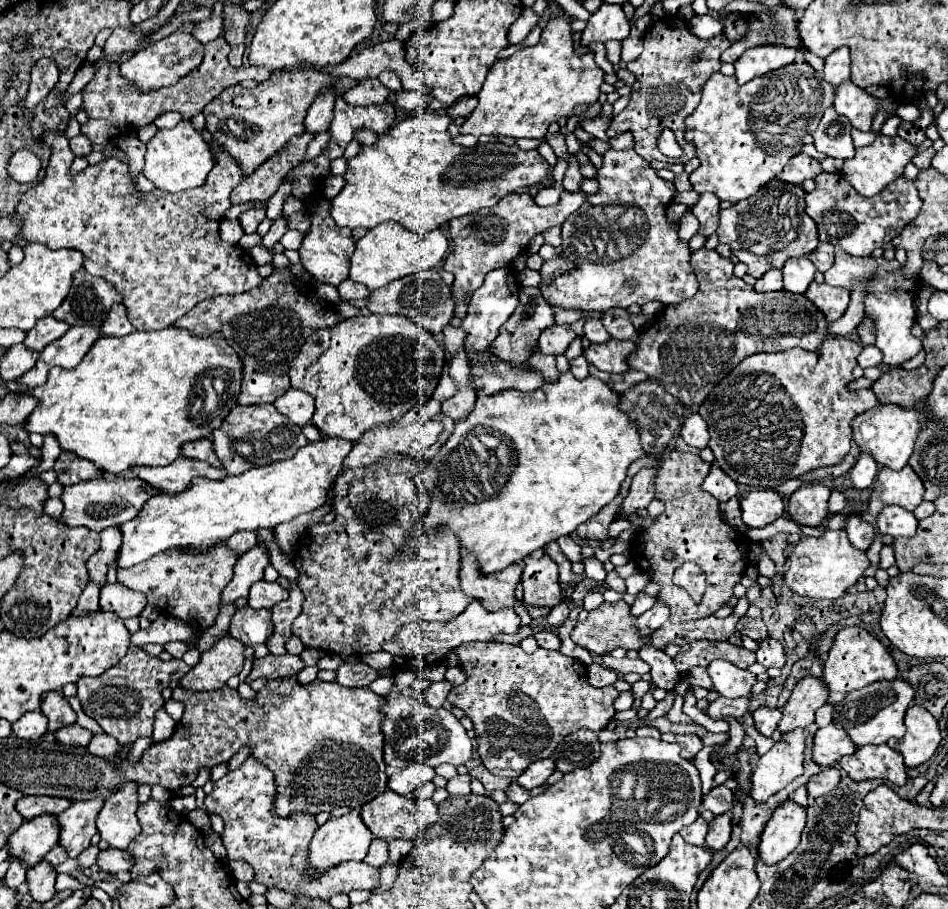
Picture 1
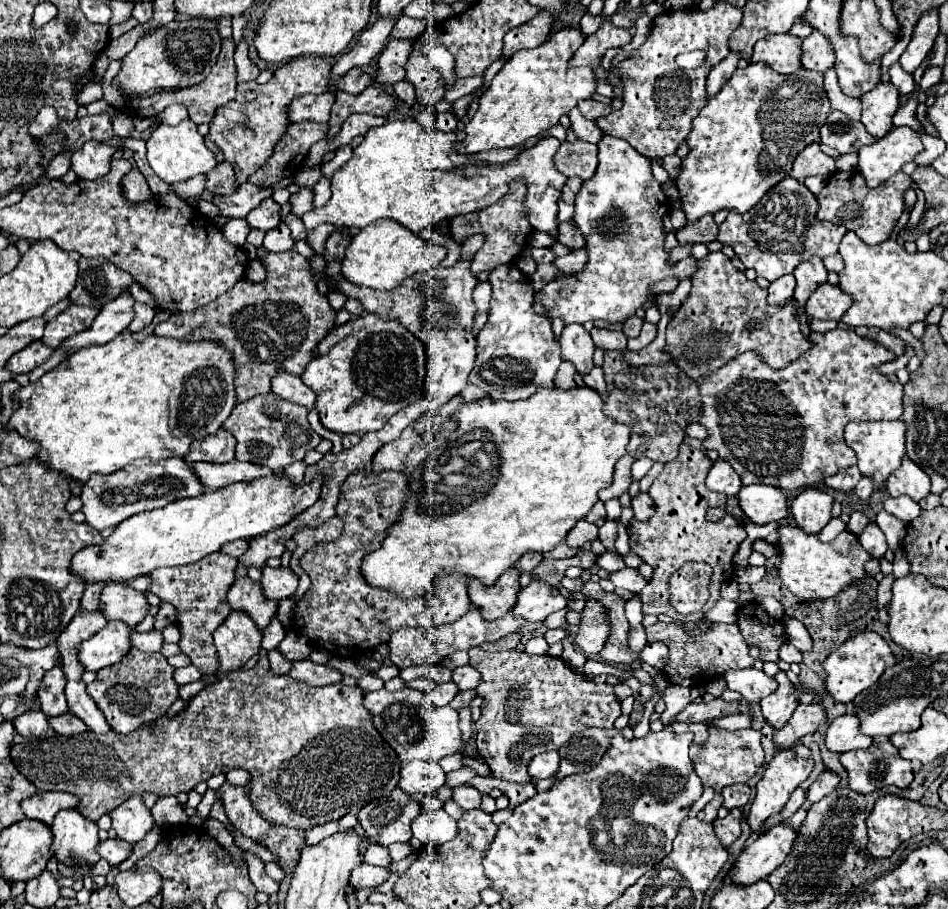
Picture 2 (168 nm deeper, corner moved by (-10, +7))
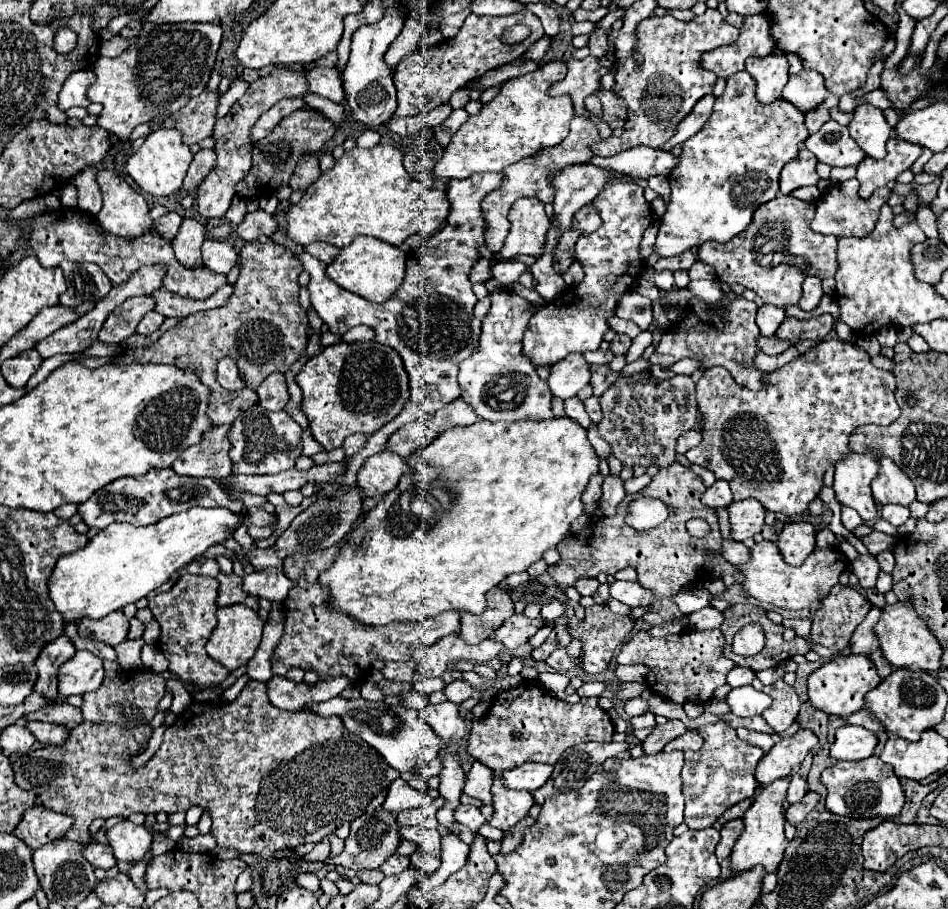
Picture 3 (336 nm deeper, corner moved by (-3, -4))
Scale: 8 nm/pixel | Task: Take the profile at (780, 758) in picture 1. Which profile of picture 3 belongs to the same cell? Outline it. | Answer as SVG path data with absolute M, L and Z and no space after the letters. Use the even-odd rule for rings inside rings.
M787 775L787 779L777 779L775 783L769 783L767 787L761 789L761 793L755 797L753 805L749 807L749 811L743 817L745 829L739 835L739 839L735 841L733 853L731 853L731 863L733 863L733 873L741 873L747 871L755 865L763 865L767 873L775 871L783 859L783 851L785 851L785 833L783 833L783 823L785 823L785 815L783 815L783 801L785 801L785 791L789 787L791 777Z

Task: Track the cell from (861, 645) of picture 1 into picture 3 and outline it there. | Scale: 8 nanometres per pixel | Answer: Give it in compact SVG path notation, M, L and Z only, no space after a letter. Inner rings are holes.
M855 653L839 655L809 675L809 681L807 681L809 701L829 715L847 717L863 709L863 699L867 691L875 689L879 683L881 683L881 677L877 673L877 667L867 655L855 655Z

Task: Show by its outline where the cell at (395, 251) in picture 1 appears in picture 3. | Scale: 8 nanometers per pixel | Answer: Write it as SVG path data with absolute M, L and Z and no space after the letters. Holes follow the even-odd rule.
M359 235L351 241L351 245L343 247L339 257L327 265L327 275L343 289L357 293L373 303L383 303L395 295L405 279L405 253L381 239L371 239L367 235Z

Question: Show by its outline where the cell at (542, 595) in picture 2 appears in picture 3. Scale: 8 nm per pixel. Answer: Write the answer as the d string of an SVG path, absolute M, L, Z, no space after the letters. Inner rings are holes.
M525 613L521 615L511 615L511 619L507 619L497 631L495 631L495 639L501 641L507 649L517 649L519 645L523 645L525 641L529 641L539 629L543 627L543 619L531 619Z

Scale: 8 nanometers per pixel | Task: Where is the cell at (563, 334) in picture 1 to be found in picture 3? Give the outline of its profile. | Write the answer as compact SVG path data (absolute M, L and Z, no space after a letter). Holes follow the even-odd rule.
M567 355L551 367L549 375L549 389L553 397L569 399L575 397L579 389L583 389L591 379L591 371L583 355Z

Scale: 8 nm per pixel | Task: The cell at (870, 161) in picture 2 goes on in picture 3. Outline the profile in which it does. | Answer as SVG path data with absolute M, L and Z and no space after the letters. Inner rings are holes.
M891 137L891 139L887 141L887 157L885 157L885 159L869 159L869 157L865 157L865 159L857 165L857 175L855 175L855 177L857 177L857 181L861 183L861 187L859 187L859 197L867 199L867 197L873 195L875 189L879 189L879 187L887 185L889 181L897 179L897 175L899 175L901 171L909 169L909 167L919 159L919 155L921 155L921 147L919 147L919 145L915 145L915 143L903 143L903 139Z

